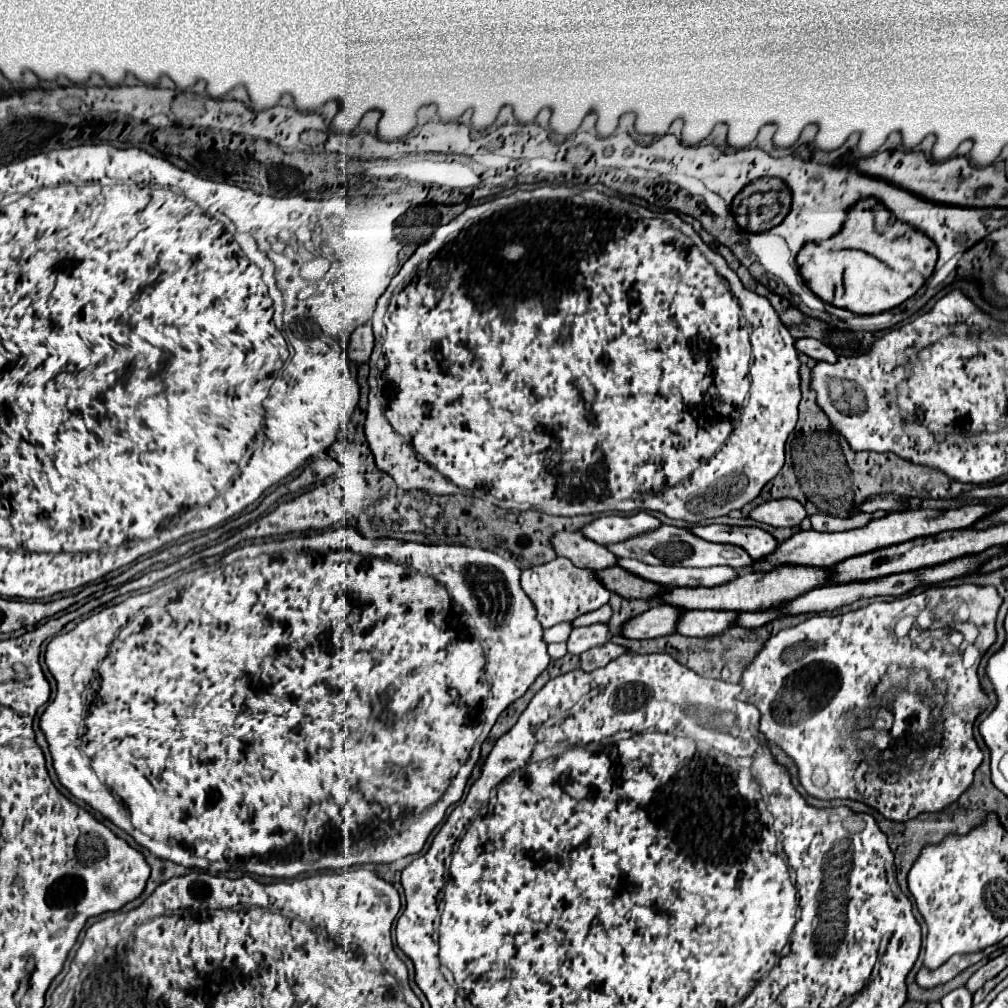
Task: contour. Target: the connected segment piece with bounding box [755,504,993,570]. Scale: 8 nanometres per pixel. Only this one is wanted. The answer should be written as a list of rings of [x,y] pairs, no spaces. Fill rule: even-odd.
[[[975,504],[975,506],[963,506],[957,510],[913,510],[913,512],[893,512],[883,518],[871,520],[863,528],[847,530],[847,532],[817,532],[817,530],[807,530],[807,532],[797,532],[789,540],[781,542],[777,552],[773,552],[765,562],[757,562],[755,570],[771,570],[781,564],[809,564],[809,566],[835,566],[839,560],[847,560],[851,556],[861,556],[863,552],[873,552],[879,548],[887,548],[893,544],[901,544],[905,540],[913,540],[919,536],[933,536],[945,530],[961,530],[969,528],[971,522],[983,518],[989,514],[993,508]]]

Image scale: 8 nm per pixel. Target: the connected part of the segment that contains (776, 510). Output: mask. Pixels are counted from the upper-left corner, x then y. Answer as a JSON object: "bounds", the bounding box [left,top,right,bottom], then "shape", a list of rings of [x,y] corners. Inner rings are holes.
{"bounds":[749,498,807,526],"shape":[[[781,498],[757,506],[749,516],[757,522],[765,522],[771,526],[797,526],[807,516],[807,512],[801,502],[793,498]]]}

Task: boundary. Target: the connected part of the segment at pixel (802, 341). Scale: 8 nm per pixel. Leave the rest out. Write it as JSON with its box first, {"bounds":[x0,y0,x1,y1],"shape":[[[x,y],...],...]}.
{"bounds":[795,338,837,362],"shape":[[[799,338],[795,342],[795,348],[803,354],[807,354],[813,360],[825,360],[825,362],[835,362],[837,354],[823,342],[815,340],[815,338]]]}

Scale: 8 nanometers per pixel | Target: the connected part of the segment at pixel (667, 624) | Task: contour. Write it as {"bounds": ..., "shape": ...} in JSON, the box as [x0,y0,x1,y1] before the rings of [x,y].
{"bounds":[623,604,683,638],"shape":[[[653,604],[645,614],[629,620],[625,624],[623,634],[627,638],[657,638],[675,634],[679,616],[683,616],[683,608],[667,606],[667,604]]]}

